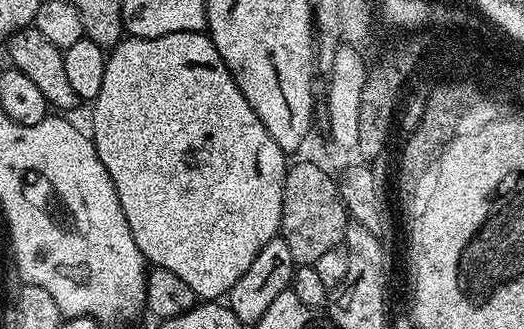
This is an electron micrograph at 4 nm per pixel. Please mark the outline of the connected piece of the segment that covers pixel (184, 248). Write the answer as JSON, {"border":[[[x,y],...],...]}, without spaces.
{"border":[[[174,32],[157,38],[125,37],[117,46],[111,47],[107,55],[106,76],[102,76],[102,92],[94,100],[96,106],[92,110],[92,130],[90,137],[96,145],[102,164],[106,164],[106,172],[110,172],[110,180],[114,180],[114,188],[118,192],[118,200],[122,204],[122,212],[126,216],[126,224],[130,224],[130,232],[134,236],[134,244],[143,252],[145,259],[152,266],[161,266],[174,272],[190,288],[194,288],[197,299],[220,300],[227,295],[228,289],[238,284],[238,279],[250,264],[254,264],[254,256],[262,252],[262,248],[270,239],[280,232],[282,216],[282,192],[284,191],[284,172],[286,169],[285,151],[274,144],[274,136],[266,132],[262,120],[250,108],[246,96],[238,88],[234,76],[226,68],[218,48],[214,48],[211,37],[207,33]]]}

